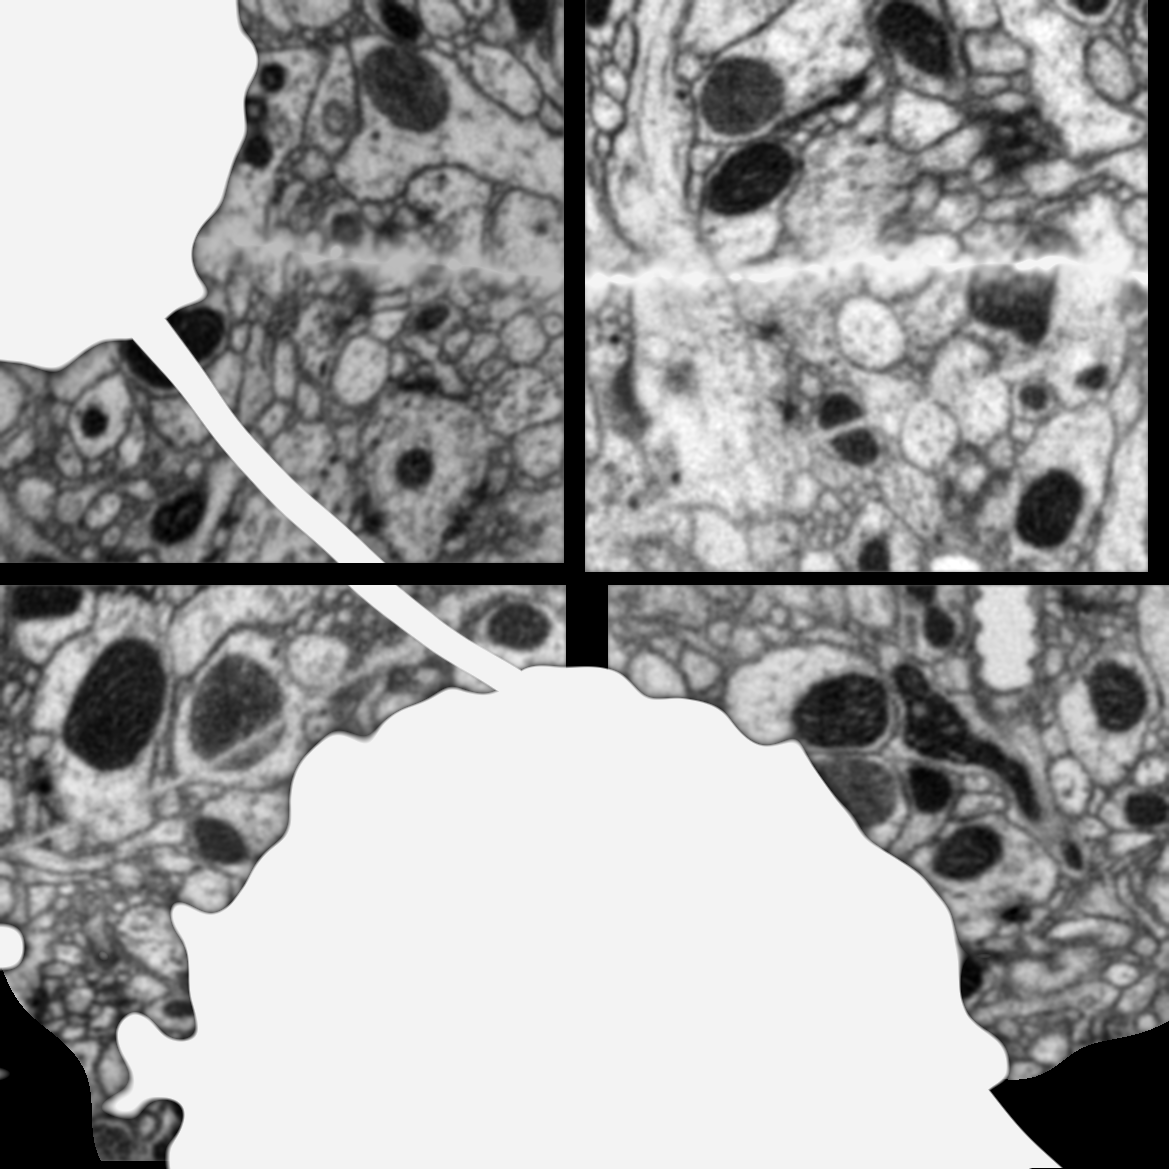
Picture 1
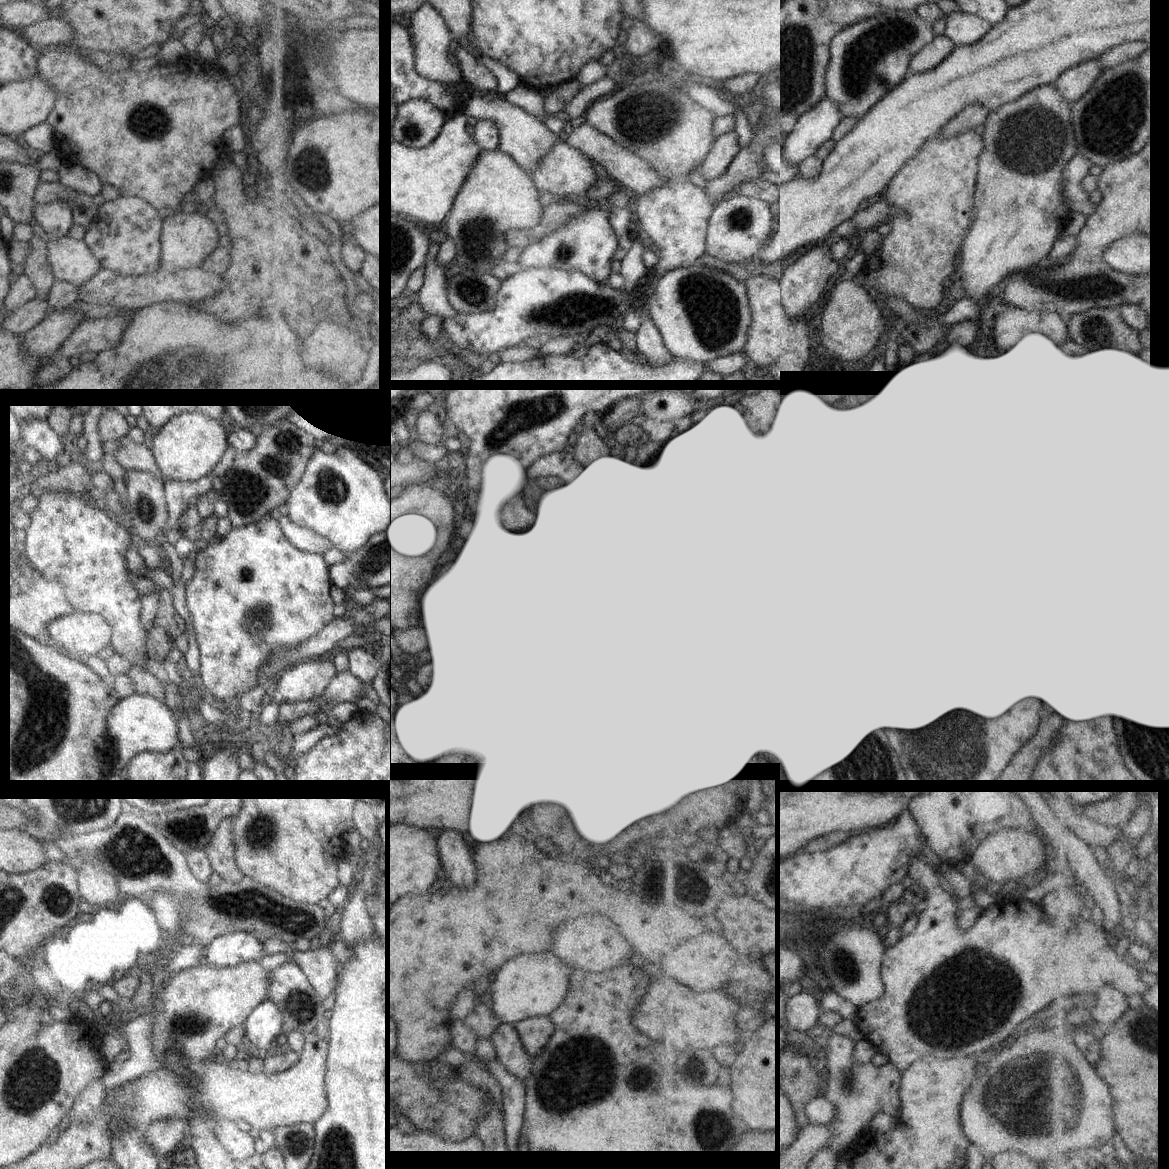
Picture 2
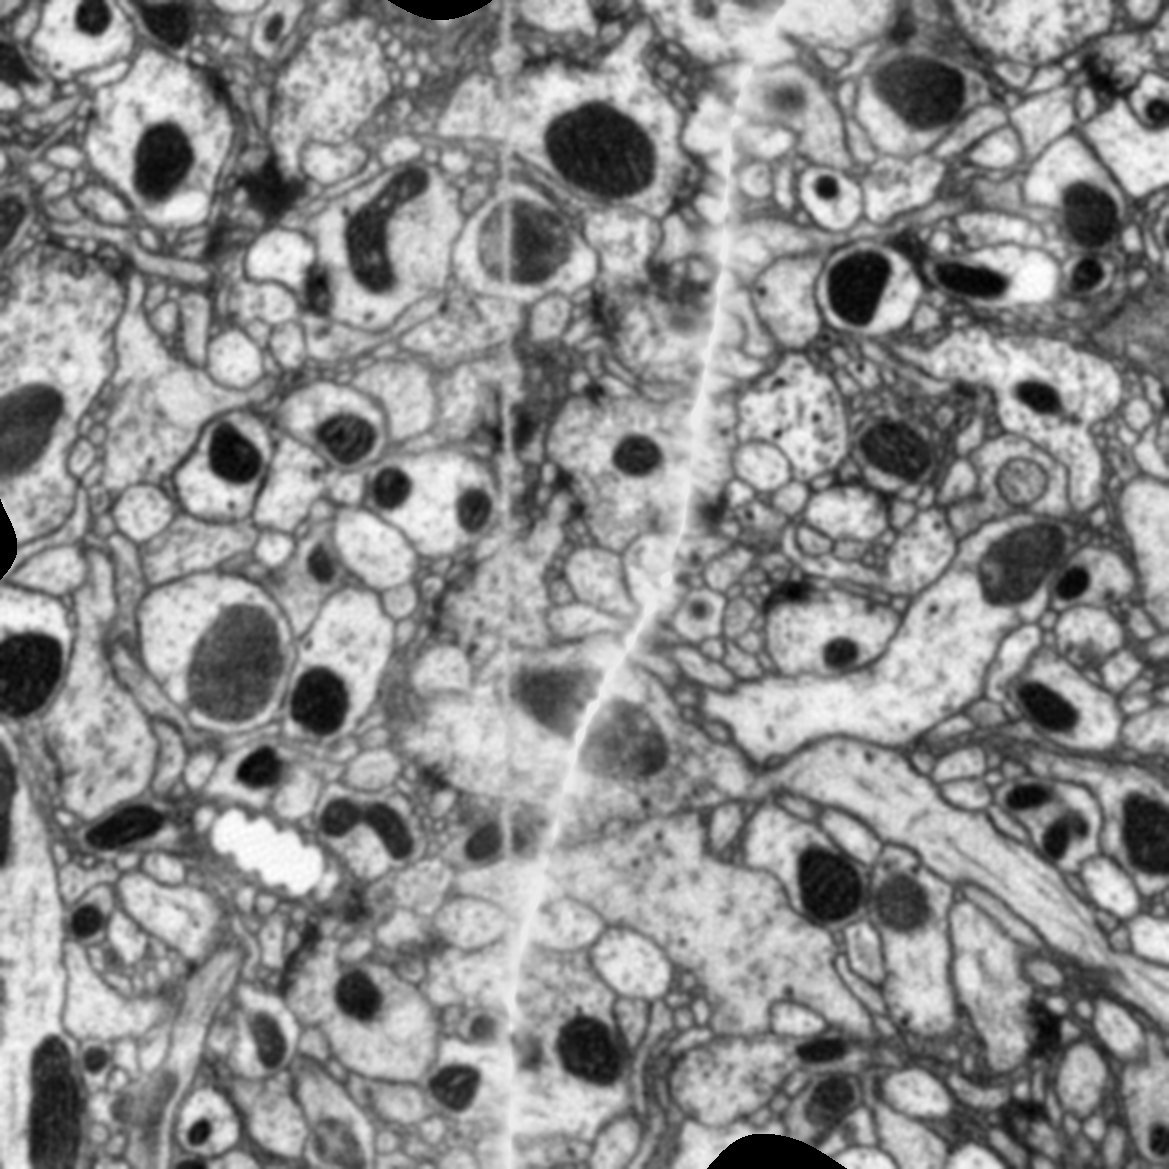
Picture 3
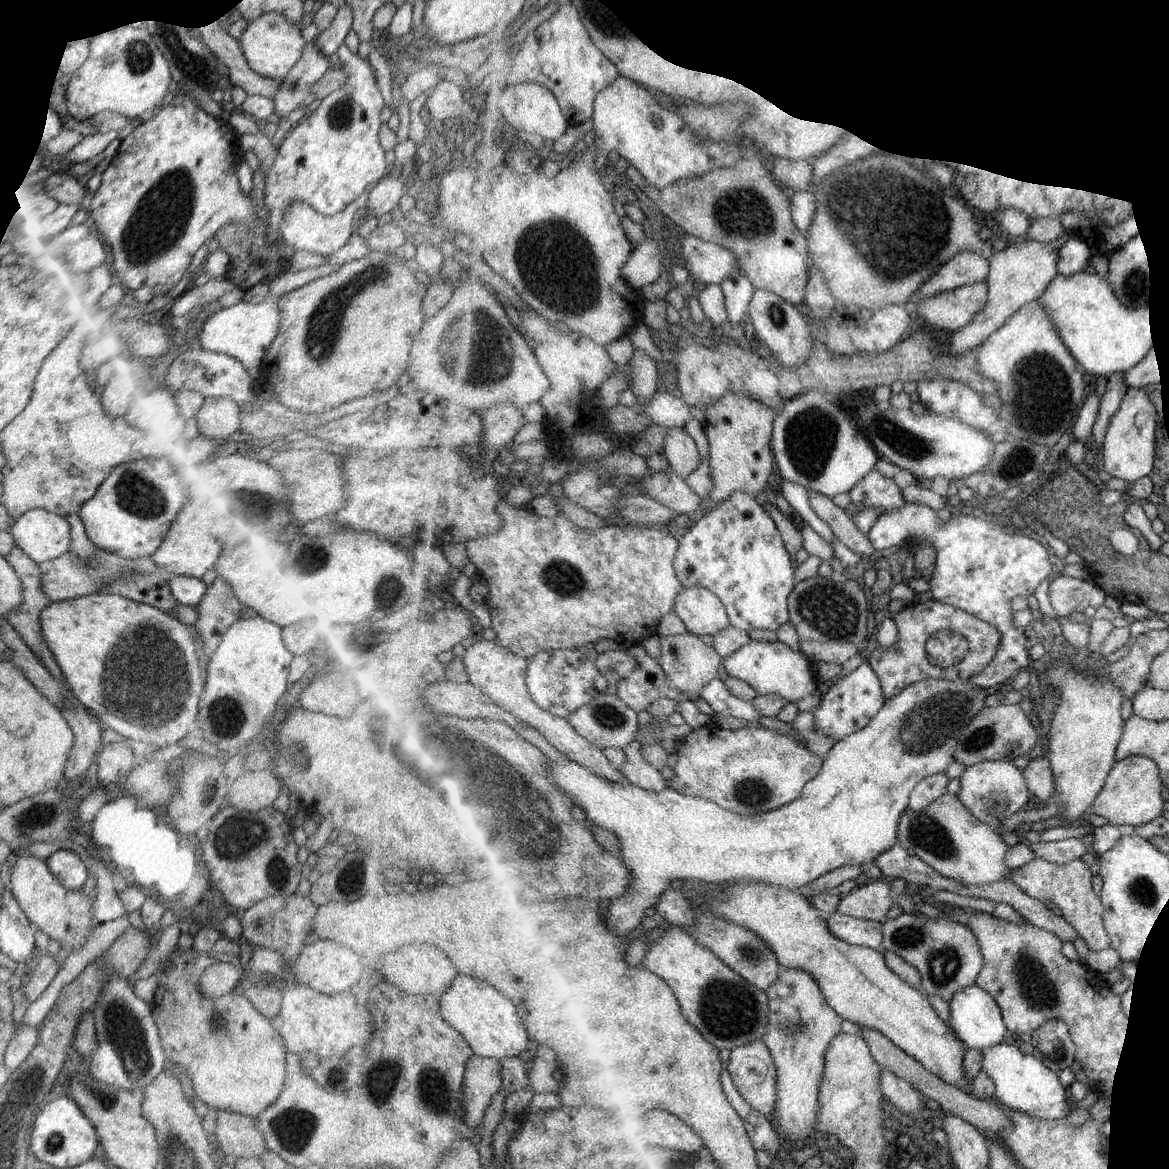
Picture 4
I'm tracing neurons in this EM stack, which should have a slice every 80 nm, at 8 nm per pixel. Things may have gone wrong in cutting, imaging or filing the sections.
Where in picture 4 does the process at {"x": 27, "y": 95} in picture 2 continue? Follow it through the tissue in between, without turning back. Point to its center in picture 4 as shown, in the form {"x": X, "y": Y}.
{"x": 703, "y": 614}

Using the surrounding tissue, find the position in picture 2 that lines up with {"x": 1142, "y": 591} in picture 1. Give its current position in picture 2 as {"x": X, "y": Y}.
{"x": 102, "y": 1099}

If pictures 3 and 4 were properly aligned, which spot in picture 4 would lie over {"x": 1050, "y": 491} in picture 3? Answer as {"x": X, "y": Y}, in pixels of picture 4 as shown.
{"x": 976, "y": 655}

